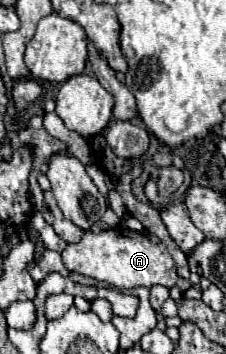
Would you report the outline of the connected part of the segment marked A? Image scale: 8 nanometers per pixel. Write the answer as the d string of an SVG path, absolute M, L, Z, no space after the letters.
M113 227L105 231L85 231L79 243L67 245L61 253L63 263L71 273L87 275L109 283L119 289L133 289L133 287L153 287L163 285L171 289L177 281L177 267L163 243L153 243L147 235L131 231L127 227Z

